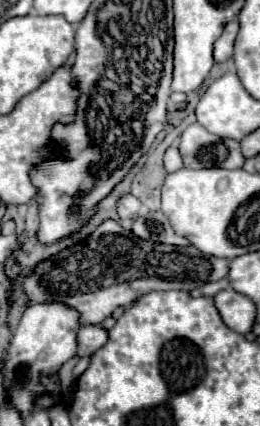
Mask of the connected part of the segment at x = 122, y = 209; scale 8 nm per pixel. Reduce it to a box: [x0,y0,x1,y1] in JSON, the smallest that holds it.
[117,197,141,221]

